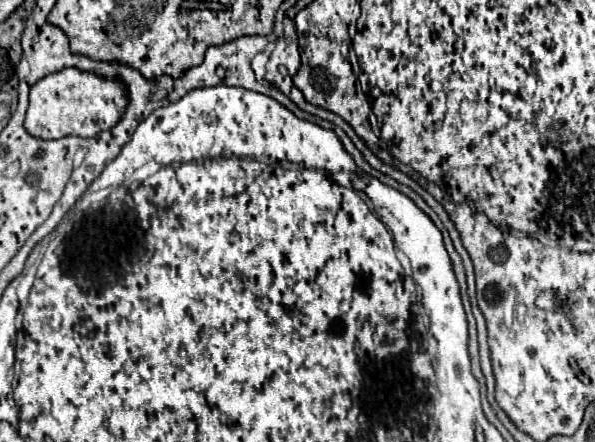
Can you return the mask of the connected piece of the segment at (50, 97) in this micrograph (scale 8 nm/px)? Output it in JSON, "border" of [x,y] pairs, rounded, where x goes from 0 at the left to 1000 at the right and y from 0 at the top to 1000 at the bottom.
{"border":[[[106,154],[52,195],[42,294],[76,317],[106,312],[113,303],[139,312],[163,308],[166,299],[190,290],[207,267],[213,235],[217,208],[207,181],[200,176],[183,181],[133,154]]]}

